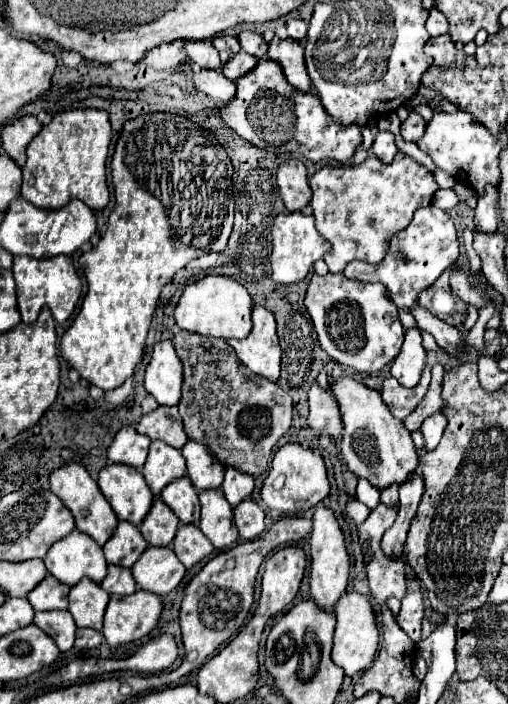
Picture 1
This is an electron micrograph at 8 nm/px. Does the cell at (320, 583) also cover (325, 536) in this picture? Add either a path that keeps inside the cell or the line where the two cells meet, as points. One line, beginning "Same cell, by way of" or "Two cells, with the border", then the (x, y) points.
Same cell, by way of (321, 560)

